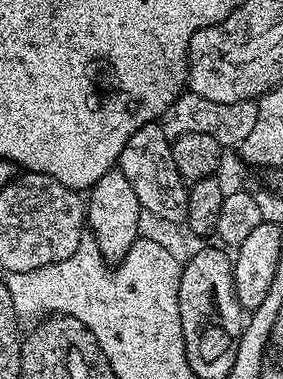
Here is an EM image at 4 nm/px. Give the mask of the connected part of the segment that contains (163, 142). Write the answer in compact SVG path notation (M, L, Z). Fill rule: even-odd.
M159 123L144 125L126 143L122 151L118 168L126 179L130 181L141 209L152 211L161 219L168 219L173 223L188 220L188 191L182 174L174 167L172 141L162 131Z

